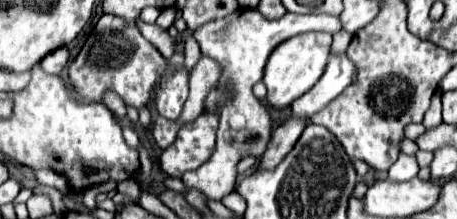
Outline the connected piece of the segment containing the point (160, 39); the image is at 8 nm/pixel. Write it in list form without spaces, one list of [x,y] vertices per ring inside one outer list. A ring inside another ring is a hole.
[[[135,21],[137,23],[137,27],[139,27],[139,31],[141,31],[141,35],[145,37],[145,39],[149,39],[159,51],[161,51],[161,55],[165,57],[165,59],[171,59],[171,55],[175,53],[175,39],[171,39],[169,37],[169,33],[167,31],[163,31],[161,27],[157,27],[157,25],[147,25],[147,23],[143,23],[143,21]]]

